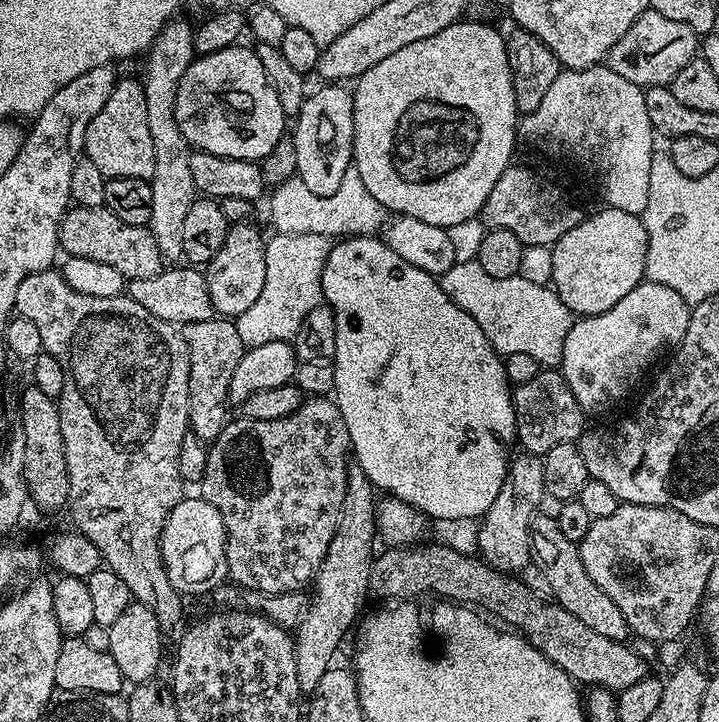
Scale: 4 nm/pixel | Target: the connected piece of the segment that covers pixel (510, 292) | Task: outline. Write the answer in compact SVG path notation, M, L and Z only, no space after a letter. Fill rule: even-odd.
M475 259L450 266L450 270L439 277L439 281L444 293L462 310L466 310L466 314L470 314L478 326L482 326L482 334L486 334L501 357L517 353L530 354L545 369L552 370L562 358L570 329L570 313L551 287L543 288L527 280L526 276L521 274L510 278L494 278L486 274L486 270L482 270Z

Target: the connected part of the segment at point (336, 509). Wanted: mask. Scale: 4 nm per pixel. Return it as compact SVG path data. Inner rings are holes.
M295 383L250 394L242 411L252 420L229 419L222 434L211 441L206 474L198 484L199 495L222 514L228 535L226 562L233 581L236 579L252 594L300 592L315 581L344 509L350 463L346 422L335 399L328 396L306 399Z

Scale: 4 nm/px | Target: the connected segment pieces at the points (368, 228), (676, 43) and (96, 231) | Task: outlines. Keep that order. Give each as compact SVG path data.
M355 170L342 174L342 182L333 195L318 196L307 189L300 176L273 187L270 198L270 218L277 233L314 233L329 238L349 236L376 236L386 223L386 210L370 190L366 190L361 176Z
M654 11L642 13L618 38L606 57L607 67L614 70L614 74L622 74L626 82L634 82L642 89L663 88L671 85L672 79L698 56L698 34L686 26L686 22L674 22L666 18L666 14L658 14Z
M69 207L60 223L60 246L68 256L91 258L93 262L107 262L109 266L114 266L114 270L122 270L128 280L156 276L166 264L151 228L130 226L106 207Z

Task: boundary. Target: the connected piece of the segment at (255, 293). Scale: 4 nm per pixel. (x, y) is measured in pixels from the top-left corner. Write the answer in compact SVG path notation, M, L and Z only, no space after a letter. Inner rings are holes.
M233 223L226 234L226 242L222 242L222 250L218 250L203 269L206 290L210 290L210 302L224 318L237 318L244 314L254 305L266 285L266 240L250 223Z

